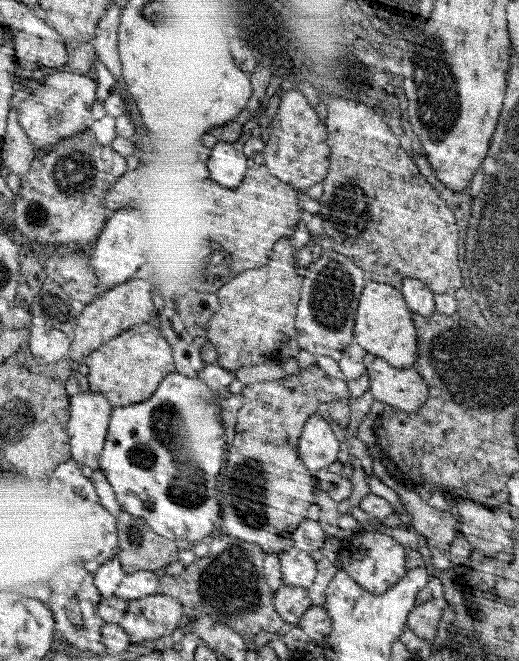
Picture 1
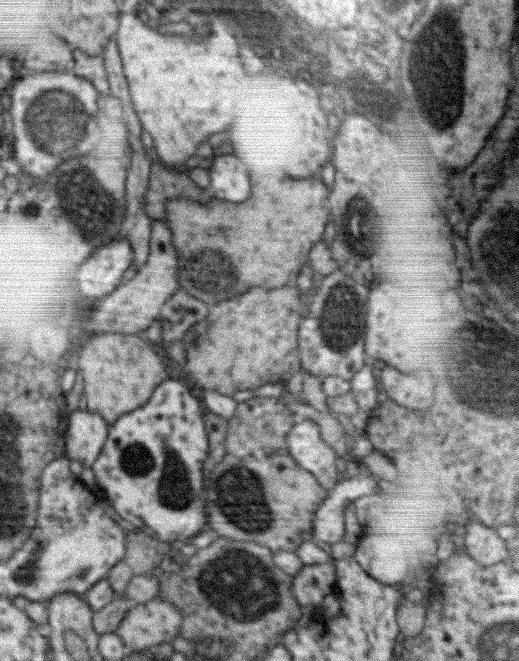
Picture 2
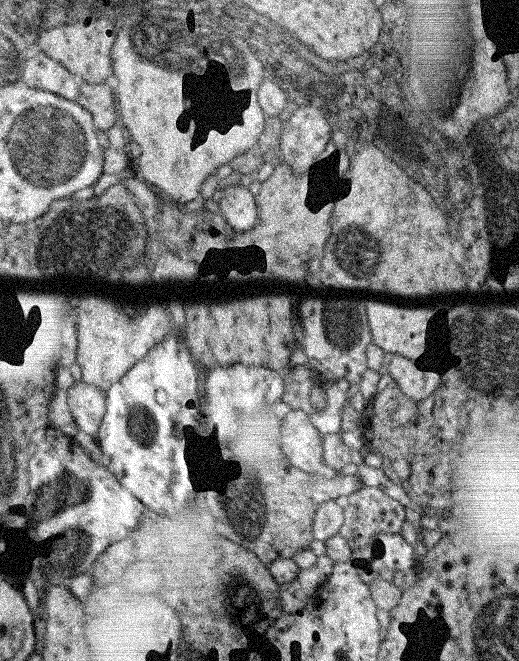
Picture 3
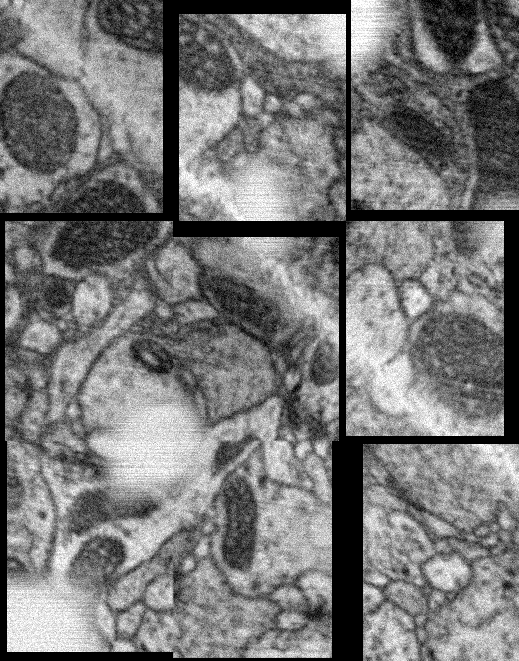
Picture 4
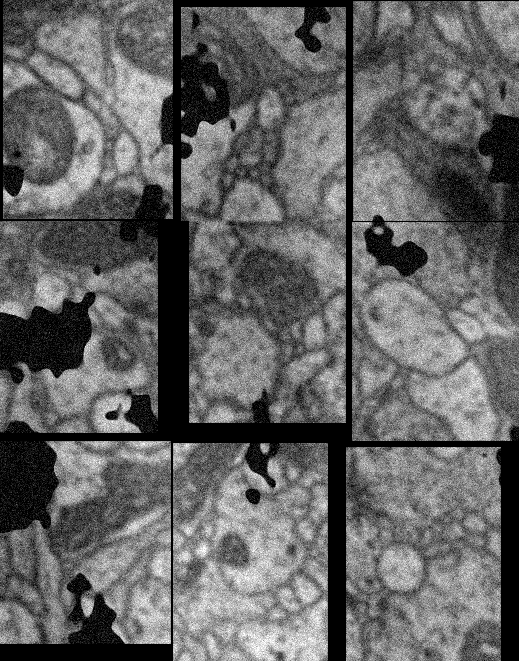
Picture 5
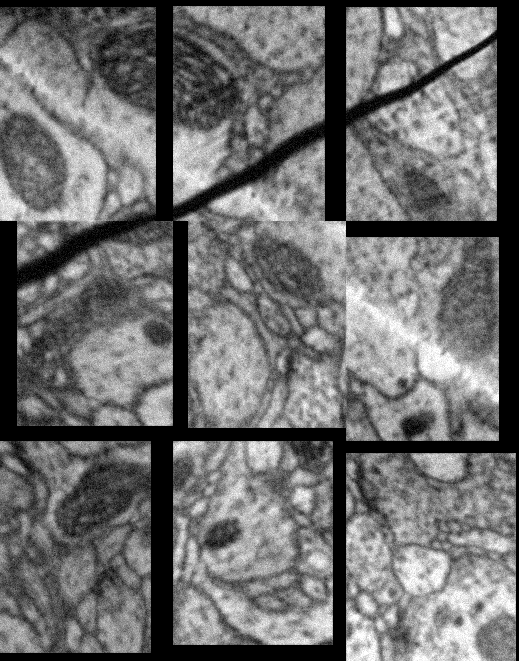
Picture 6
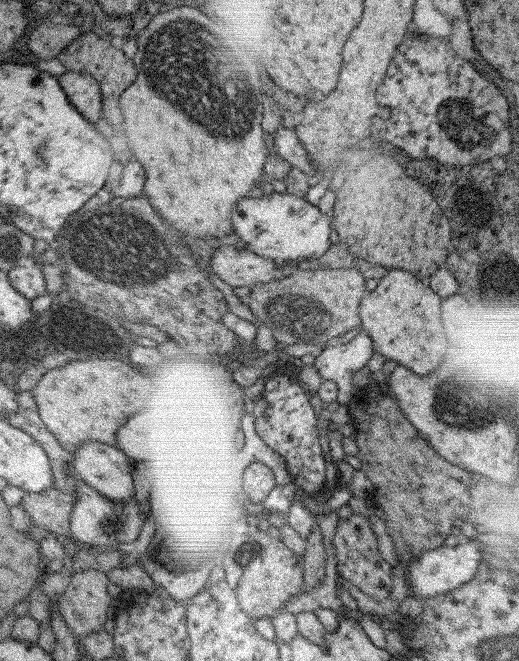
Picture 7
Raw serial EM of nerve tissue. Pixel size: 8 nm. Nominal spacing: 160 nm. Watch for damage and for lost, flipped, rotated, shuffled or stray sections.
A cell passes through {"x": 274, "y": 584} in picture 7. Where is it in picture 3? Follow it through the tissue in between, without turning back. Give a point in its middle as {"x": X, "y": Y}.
{"x": 263, "y": 502}

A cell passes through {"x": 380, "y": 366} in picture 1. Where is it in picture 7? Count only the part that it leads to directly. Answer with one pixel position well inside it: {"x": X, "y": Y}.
{"x": 467, "y": 411}

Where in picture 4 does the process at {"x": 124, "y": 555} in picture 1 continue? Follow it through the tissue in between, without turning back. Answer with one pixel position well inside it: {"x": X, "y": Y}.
{"x": 127, "y": 592}

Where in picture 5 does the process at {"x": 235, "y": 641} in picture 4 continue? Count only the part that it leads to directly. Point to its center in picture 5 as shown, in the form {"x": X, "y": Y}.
{"x": 214, "y": 602}

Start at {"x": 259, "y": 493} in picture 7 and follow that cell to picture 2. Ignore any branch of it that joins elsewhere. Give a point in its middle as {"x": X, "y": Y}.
{"x": 316, "y": 455}

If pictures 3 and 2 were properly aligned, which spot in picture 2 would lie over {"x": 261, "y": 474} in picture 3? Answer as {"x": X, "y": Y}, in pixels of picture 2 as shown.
{"x": 258, "y": 480}

